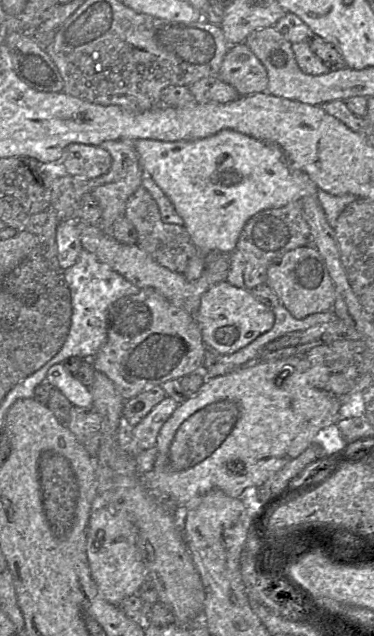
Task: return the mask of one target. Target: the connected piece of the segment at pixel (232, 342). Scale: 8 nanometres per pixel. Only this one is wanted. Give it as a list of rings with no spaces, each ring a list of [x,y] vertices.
[[[226,281],[217,283],[203,294],[194,317],[206,348],[219,354],[241,350],[270,330],[275,322],[273,310],[259,302],[250,290],[237,288]]]

